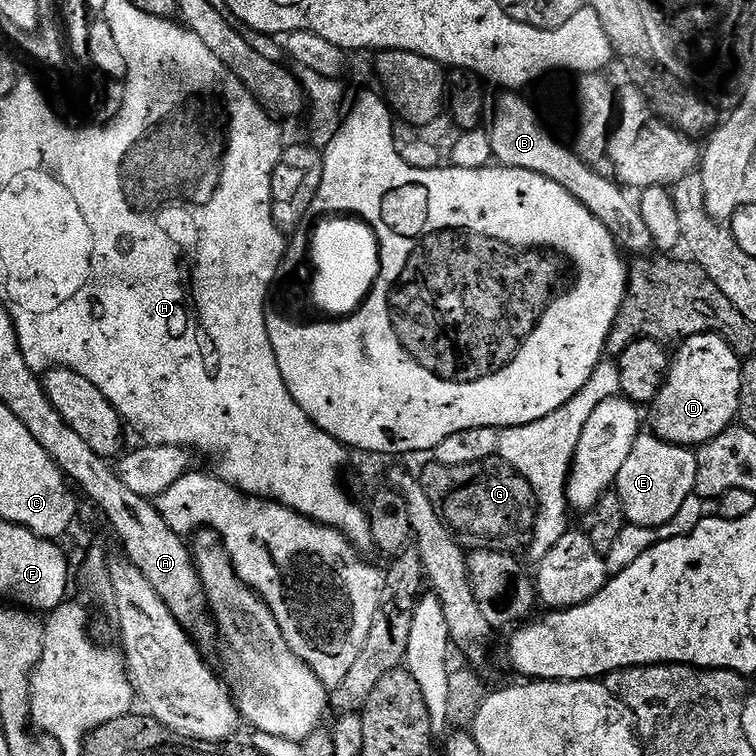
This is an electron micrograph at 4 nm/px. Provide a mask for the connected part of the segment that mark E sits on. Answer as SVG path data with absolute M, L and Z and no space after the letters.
M641 434L634 442L634 450L630 450L630 458L626 458L622 470L618 470L614 485L618 498L622 498L625 521L651 528L670 522L670 518L682 510L682 502L695 493L697 474L696 452L691 447L671 444L655 434Z

